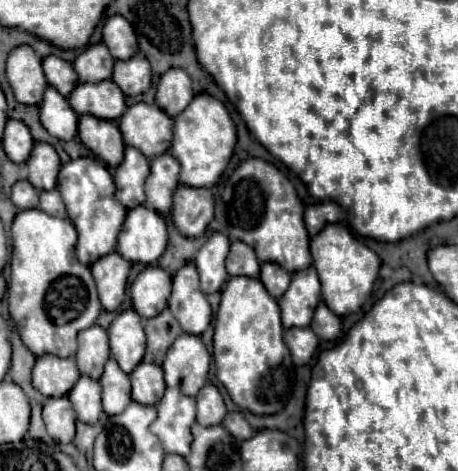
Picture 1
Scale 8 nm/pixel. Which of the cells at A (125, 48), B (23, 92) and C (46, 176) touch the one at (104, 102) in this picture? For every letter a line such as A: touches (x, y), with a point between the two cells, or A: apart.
A: apart
B: apart
C: apart

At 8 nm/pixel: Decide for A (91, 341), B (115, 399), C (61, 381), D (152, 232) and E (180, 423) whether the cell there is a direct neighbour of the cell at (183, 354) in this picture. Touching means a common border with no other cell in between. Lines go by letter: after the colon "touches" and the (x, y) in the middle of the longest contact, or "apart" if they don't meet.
A: apart
B: apart
C: apart
D: apart
E: touches (181, 391)

